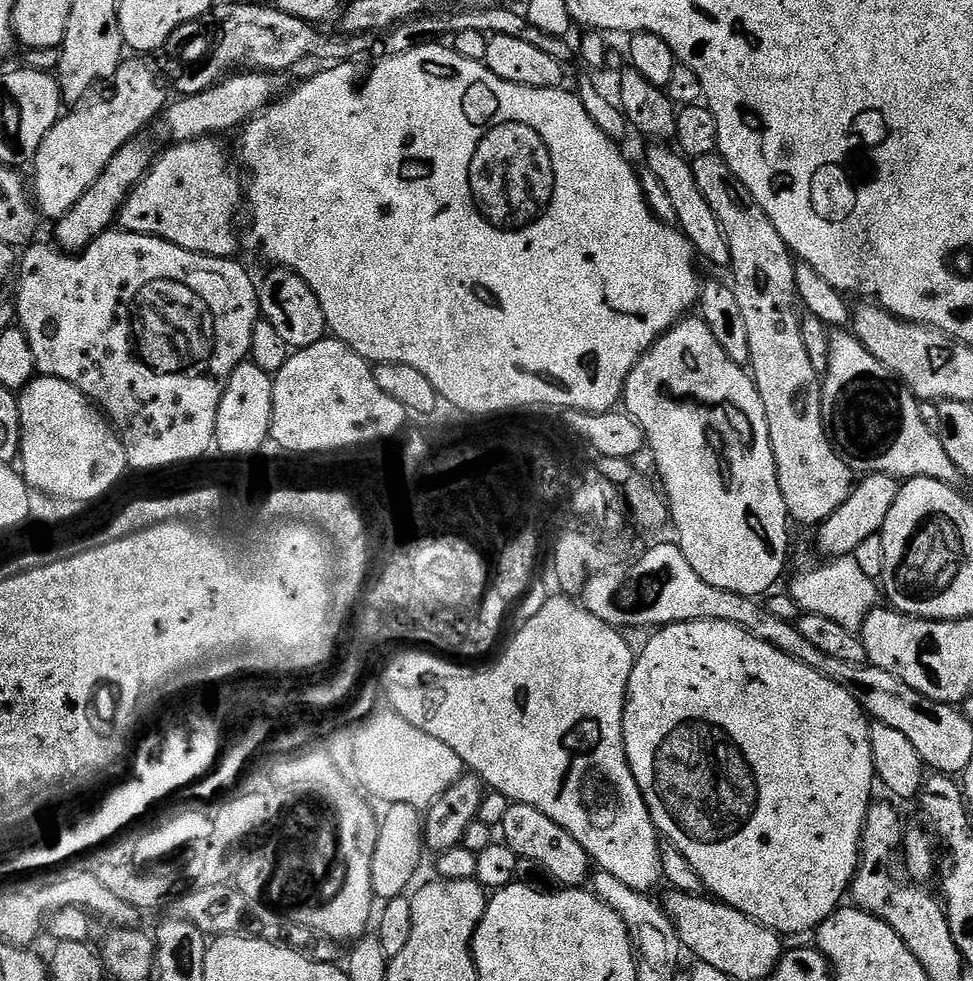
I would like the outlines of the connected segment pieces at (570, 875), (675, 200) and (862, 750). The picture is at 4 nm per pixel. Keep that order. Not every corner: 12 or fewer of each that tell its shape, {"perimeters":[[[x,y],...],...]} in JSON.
{"perimeters":[[[509,803],[503,843],[557,885],[594,868],[573,836],[529,804]],[[652,142],[646,168],[662,182],[675,227],[701,261],[727,269],[730,246],[694,178],[692,160]],[[655,629],[624,745],[656,831],[785,937],[849,895],[878,780],[838,682]]]}

